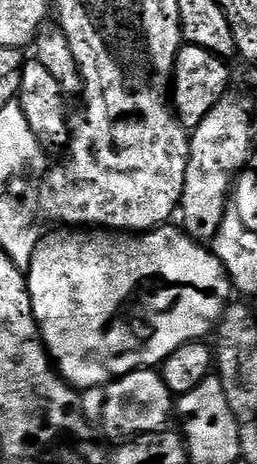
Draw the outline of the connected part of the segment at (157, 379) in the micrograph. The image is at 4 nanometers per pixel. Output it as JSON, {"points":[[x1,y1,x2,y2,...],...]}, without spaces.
{"points":[[151,368,134,370,115,379,105,390,105,404,101,427,115,444,122,444,138,434,148,434,164,429,173,418,173,395,165,384,162,373]]}

